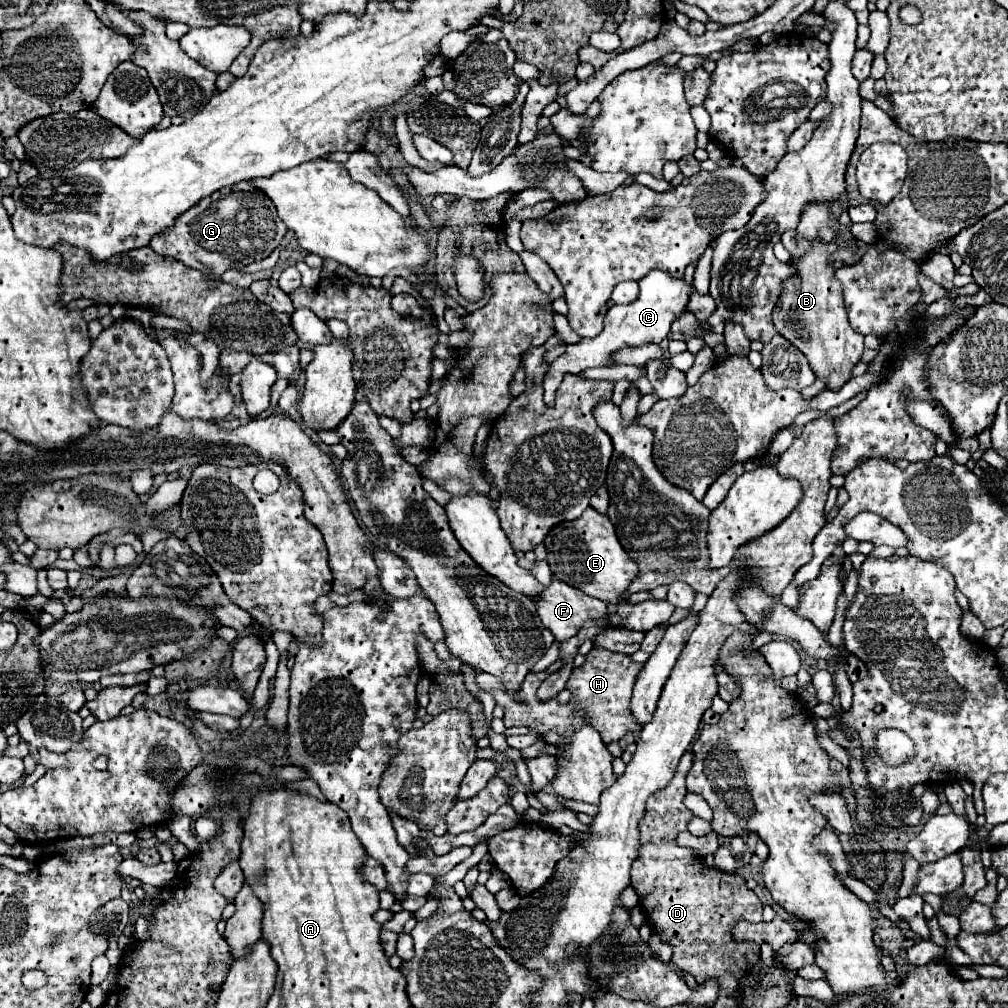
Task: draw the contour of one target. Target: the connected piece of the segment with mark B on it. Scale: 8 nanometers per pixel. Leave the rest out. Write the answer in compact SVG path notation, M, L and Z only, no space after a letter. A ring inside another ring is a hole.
M807 203L807 209L803 209L799 225L797 225L797 237L807 239L811 249L801 257L791 257L791 265L795 267L795 275L783 283L783 295L779 297L779 303L773 311L773 323L779 335L789 339L809 361L813 373L817 377L827 379L827 389L837 391L841 389L849 377L853 365L859 361L863 353L863 335L855 333L849 325L847 311L845 311L843 287L835 279L835 267L829 261L831 253L827 251L829 245L835 245L837 249L857 249L857 239L853 237L851 229L843 223L839 223L839 217L831 211L831 203ZM823 227L831 227L837 231L835 241L823 243L819 239L819 231Z

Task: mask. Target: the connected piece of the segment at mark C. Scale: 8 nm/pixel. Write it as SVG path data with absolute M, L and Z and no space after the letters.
M649 271L639 281L639 287L641 287L641 293L633 303L609 307L609 311L605 313L605 327L597 337L581 339L575 345L567 345L565 353L551 363L549 373L545 377L545 383L543 383L547 405L553 403L555 391L557 391L559 383L563 381L565 373L577 375L589 367L611 365L609 355L621 347L639 347L643 343L661 343L669 335L673 321L679 319L681 313L687 309L689 295L693 291L691 283L687 283L685 279L675 279L673 275L667 275L667 271Z

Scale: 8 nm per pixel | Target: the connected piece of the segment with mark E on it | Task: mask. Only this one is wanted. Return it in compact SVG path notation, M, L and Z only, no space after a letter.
M587 507L587 511L583 511L583 515L575 521L555 525L547 533L543 545L547 549L547 563L555 579L561 579L605 603L619 603L619 595L631 585L639 571L637 563L621 547L615 527L607 515L601 515L593 507Z

